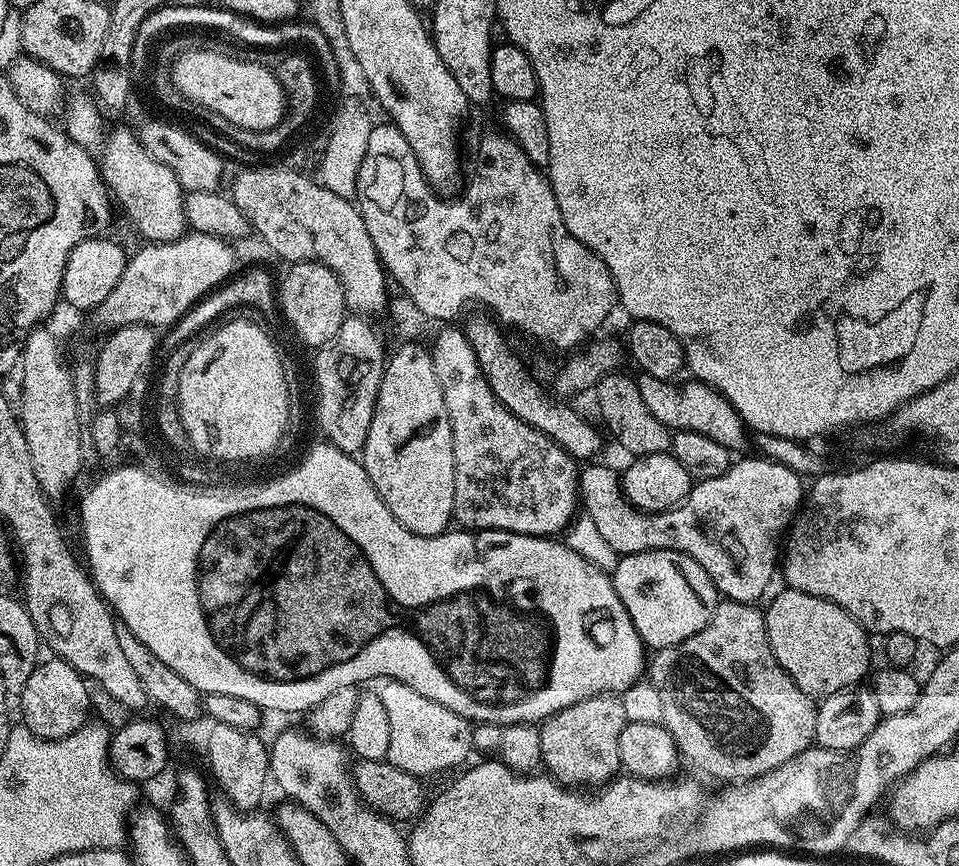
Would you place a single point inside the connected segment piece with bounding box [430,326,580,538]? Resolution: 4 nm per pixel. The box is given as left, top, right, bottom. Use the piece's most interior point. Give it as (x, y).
(508, 475)

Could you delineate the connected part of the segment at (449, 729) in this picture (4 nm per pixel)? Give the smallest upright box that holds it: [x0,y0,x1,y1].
[378,680,473,778]

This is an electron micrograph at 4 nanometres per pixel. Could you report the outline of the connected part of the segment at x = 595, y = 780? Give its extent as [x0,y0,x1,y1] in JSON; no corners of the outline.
[539,692,627,790]

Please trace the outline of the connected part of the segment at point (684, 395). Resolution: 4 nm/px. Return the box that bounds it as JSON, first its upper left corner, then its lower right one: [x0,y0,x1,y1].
[636,373,749,452]

